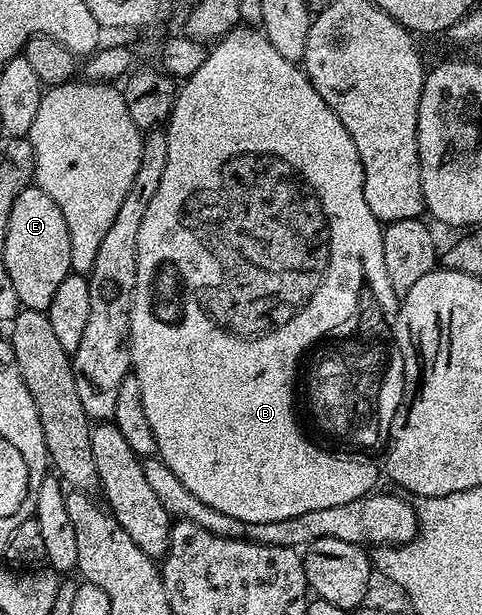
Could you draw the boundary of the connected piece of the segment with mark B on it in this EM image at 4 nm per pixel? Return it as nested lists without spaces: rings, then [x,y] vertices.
[[[240,26],[239,35],[228,33],[222,36],[221,43],[224,43],[223,51],[219,47],[210,48],[207,51],[205,61],[197,73],[193,73],[178,88],[175,96],[175,107],[171,110],[171,118],[165,124],[167,133],[167,144],[169,145],[169,161],[165,165],[165,177],[161,177],[161,185],[157,185],[157,193],[153,193],[153,201],[149,201],[149,209],[145,209],[145,218],[141,221],[141,230],[137,232],[137,277],[135,278],[135,288],[131,298],[131,371],[137,377],[137,382],[141,384],[141,405],[145,405],[145,418],[149,421],[149,426],[153,428],[153,437],[157,437],[157,455],[163,460],[169,470],[175,474],[205,505],[213,505],[213,509],[221,513],[229,513],[229,517],[237,517],[237,521],[246,523],[264,523],[265,521],[286,521],[288,517],[298,517],[301,513],[309,513],[313,509],[330,509],[333,505],[349,505],[349,501],[357,501],[363,495],[370,495],[376,490],[375,482],[381,479],[381,472],[378,471],[372,463],[361,457],[349,457],[348,455],[330,455],[319,450],[319,446],[308,442],[297,429],[295,419],[291,415],[291,367],[295,367],[295,355],[303,351],[303,343],[310,343],[319,335],[319,331],[327,331],[341,321],[341,305],[337,309],[335,317],[335,283],[345,283],[347,277],[353,277],[353,271],[361,273],[361,267],[365,269],[365,277],[371,282],[376,294],[380,295],[382,303],[390,308],[394,308],[397,303],[397,296],[393,285],[389,285],[389,273],[385,273],[385,253],[383,252],[383,227],[379,219],[369,209],[369,201],[365,201],[365,189],[363,188],[363,166],[361,157],[357,153],[357,145],[353,145],[353,137],[341,125],[337,113],[325,105],[321,93],[311,84],[311,78],[307,76],[306,71],[294,59],[286,59],[280,55],[274,54],[269,45],[266,35],[262,30],[254,26]]]

